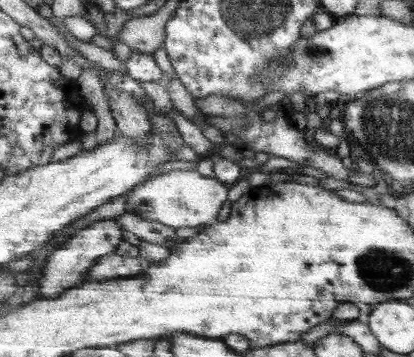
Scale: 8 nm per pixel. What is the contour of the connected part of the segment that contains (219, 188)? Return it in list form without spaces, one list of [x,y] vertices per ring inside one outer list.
[[[172,170],[151,178],[149,181],[137,186],[135,190],[126,195],[126,212],[140,215],[151,221],[160,221],[169,227],[181,229],[181,227],[217,226],[225,217],[224,205],[229,203],[230,185],[217,178],[203,175],[199,170]]]

